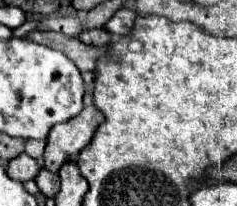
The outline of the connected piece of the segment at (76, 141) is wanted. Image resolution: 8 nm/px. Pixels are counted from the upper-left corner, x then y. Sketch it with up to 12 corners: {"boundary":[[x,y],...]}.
{"boundary":[[91,94],[79,116],[51,128],[45,168],[75,162],[101,124]]}

